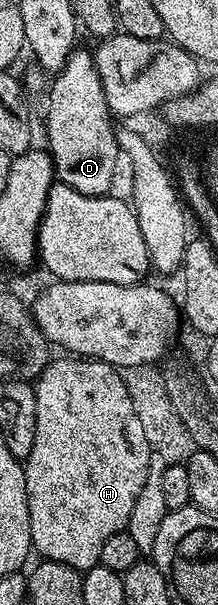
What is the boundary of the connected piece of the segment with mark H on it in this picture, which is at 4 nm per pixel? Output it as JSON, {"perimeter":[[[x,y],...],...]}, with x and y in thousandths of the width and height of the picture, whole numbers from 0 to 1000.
{"perimeter":[[[275,588],[261,595],[225,597],[220,607],[183,617],[179,625],[161,626],[165,641],[165,699],[156,701],[156,740],[138,740],[138,754],[106,759],[101,769],[110,785],[119,787],[119,820],[128,821],[128,838],[138,840],[138,886],[147,888],[147,907],[179,917],[188,924],[225,929],[261,929],[266,932],[321,932],[321,939],[372,945],[459,934],[459,921],[468,919],[468,906],[486,901],[486,893],[505,893],[505,886],[523,886],[550,876],[583,876],[587,861],[596,860],[596,846],[615,841],[615,831],[633,828],[633,813],[651,813],[651,800],[670,800],[670,787],[679,785],[679,769],[697,759],[702,747],[679,737],[670,719],[651,714],[651,699],[633,696],[633,681],[615,681],[615,666],[596,661],[596,648],[578,648],[578,635],[569,633],[564,617],[537,607],[509,605],[500,598],[445,598],[431,592],[372,592],[362,588]]]}

